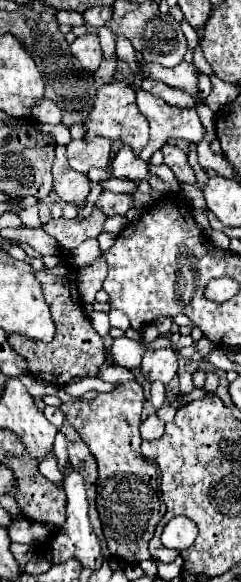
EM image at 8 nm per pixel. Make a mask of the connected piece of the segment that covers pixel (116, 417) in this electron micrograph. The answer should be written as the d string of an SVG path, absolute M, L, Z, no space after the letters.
M138 381L120 383L110 393L100 393L90 403L62 403L60 409L66 421L78 431L98 463L98 497L96 507L104 527L104 537L114 559L136 565L150 559L148 543L156 523L164 517L164 501L160 499L158 467L140 453L140 413L142 387Z

